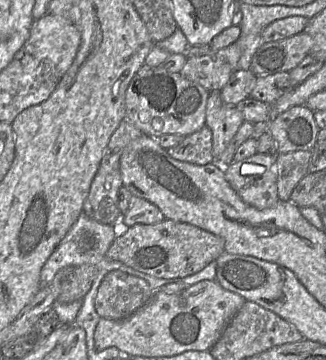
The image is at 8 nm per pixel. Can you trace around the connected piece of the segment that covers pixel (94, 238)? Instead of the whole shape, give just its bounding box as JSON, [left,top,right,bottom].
[40,211,216,297]

